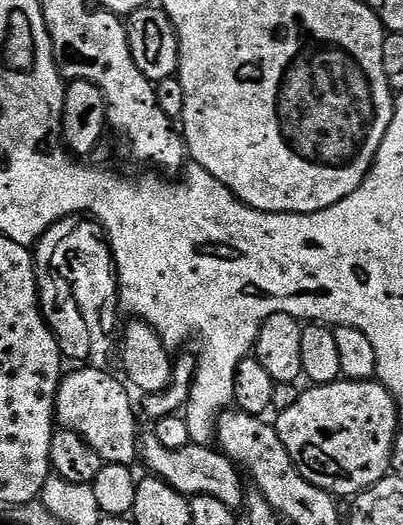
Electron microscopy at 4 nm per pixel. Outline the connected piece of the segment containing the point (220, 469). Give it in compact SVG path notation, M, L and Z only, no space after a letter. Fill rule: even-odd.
M144 433L140 436L139 458L142 463L144 459L145 465L152 470L149 472L155 478L166 481L175 491L180 491L189 497L194 495L218 497L218 501L222 501L222 505L233 509L243 508L246 487L245 484L240 484L241 472L238 470L237 464L233 463L231 459L227 459L224 452L219 449L191 442L187 447L171 451L161 445L154 433L148 433L148 435Z

